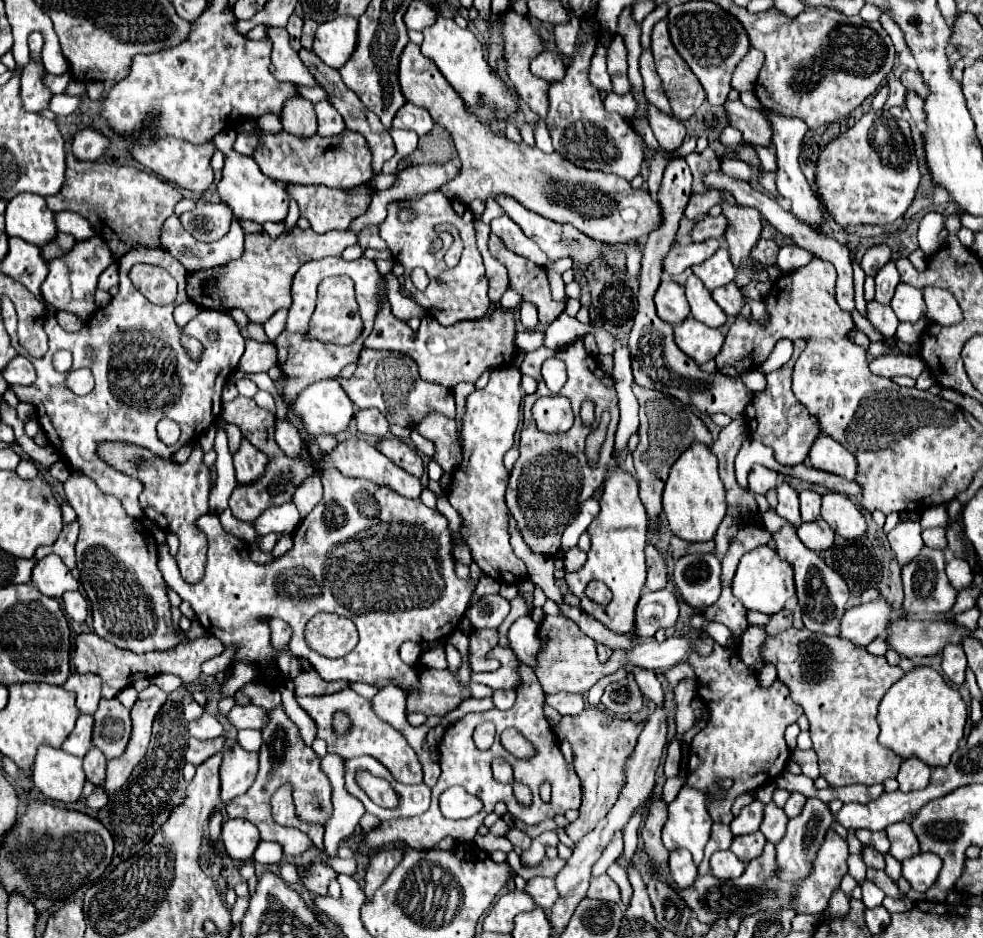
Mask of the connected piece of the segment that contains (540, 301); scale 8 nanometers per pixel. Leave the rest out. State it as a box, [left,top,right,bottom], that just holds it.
[488,235,566,325]

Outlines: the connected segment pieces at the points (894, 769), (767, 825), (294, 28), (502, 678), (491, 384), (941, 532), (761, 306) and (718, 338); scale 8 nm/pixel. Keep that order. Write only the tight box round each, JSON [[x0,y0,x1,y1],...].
[[762,627,904,787],[760,801,788,843],[286,13,302,51],[471,644,522,689],[450,367,526,583],[922,527,948,551],[750,301,769,326],[674,317,724,365]]

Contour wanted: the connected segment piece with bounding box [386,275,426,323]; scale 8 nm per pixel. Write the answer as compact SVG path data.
M388 275L386 281L388 281L388 301L392 305L394 317L408 323L412 317L424 317L426 315L426 311L416 301L400 295L400 289L398 289L400 285L398 285L398 279L394 275Z

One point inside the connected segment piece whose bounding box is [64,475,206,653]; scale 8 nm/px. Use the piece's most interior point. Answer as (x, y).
(117, 556)

